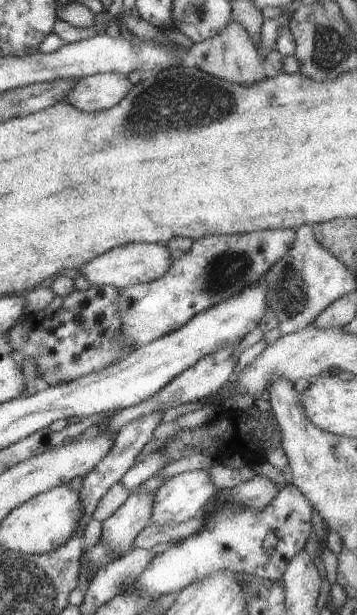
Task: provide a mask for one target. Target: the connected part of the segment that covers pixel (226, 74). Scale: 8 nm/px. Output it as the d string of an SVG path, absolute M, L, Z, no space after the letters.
M233 19L217 35L193 43L189 53L195 59L195 68L220 80L248 86L265 78L260 54L251 41L250 35L242 25L239 25L239 22Z

